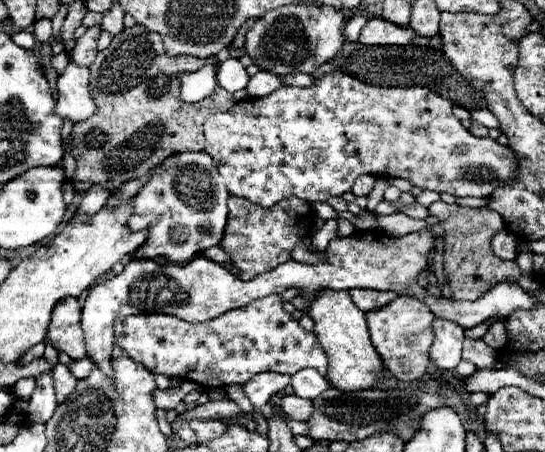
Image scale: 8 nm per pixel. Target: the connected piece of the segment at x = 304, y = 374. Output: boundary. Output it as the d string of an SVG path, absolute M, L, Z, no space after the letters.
M305 368L291 376L291 386L299 398L313 400L329 388L329 382L315 368Z

